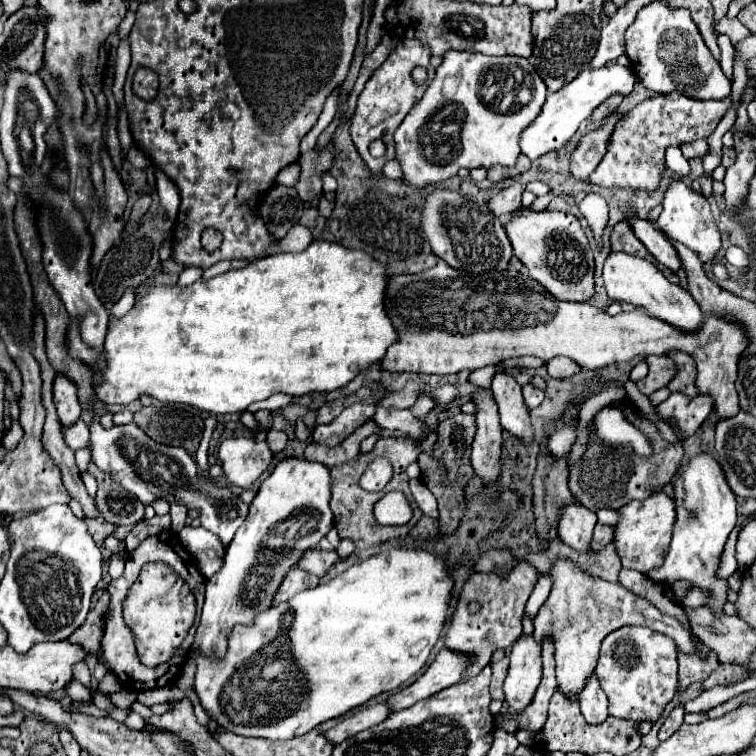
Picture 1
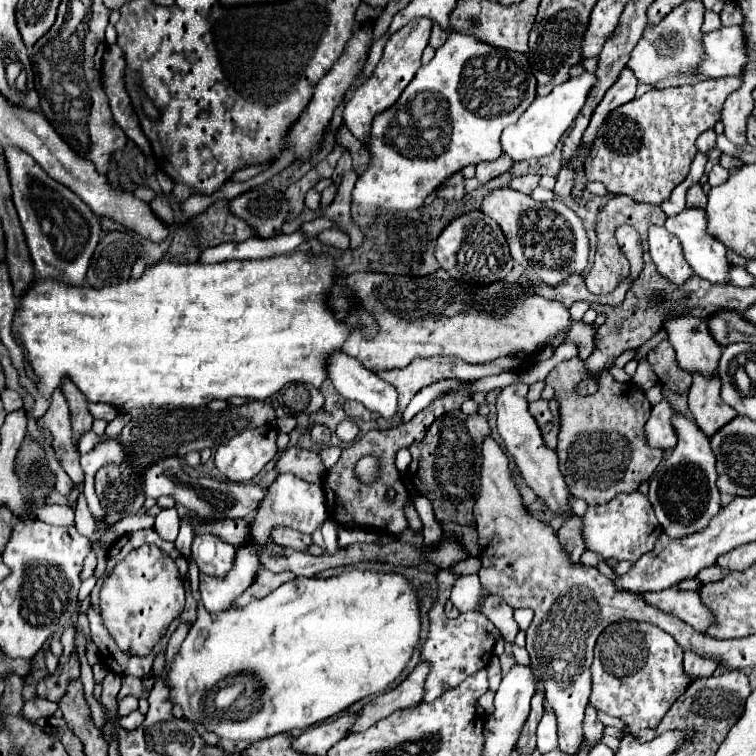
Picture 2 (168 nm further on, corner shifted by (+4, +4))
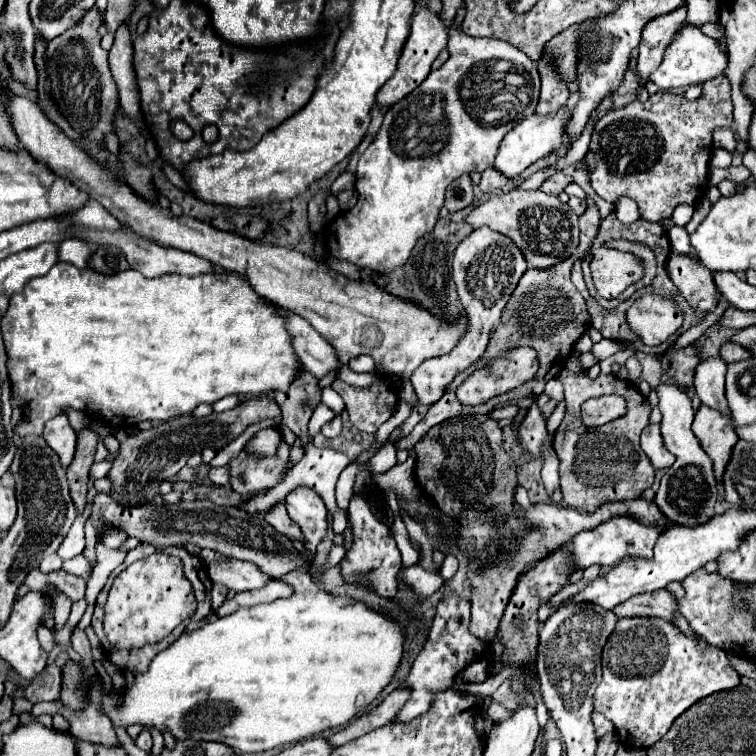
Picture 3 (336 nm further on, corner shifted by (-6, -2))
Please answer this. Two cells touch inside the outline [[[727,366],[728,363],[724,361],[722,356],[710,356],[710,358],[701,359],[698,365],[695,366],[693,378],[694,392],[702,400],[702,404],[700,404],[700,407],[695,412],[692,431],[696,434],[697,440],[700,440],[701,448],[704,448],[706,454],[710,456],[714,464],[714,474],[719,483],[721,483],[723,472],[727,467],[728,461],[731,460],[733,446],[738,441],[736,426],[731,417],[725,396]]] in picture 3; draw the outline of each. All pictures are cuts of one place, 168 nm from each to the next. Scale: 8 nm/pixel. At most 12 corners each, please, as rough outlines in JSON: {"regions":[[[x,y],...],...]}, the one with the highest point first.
{"regions":[[[699,360],[693,387],[702,404],[731,415],[725,396],[728,363]],[[700,404],[692,431],[716,479],[738,441],[731,415]]]}

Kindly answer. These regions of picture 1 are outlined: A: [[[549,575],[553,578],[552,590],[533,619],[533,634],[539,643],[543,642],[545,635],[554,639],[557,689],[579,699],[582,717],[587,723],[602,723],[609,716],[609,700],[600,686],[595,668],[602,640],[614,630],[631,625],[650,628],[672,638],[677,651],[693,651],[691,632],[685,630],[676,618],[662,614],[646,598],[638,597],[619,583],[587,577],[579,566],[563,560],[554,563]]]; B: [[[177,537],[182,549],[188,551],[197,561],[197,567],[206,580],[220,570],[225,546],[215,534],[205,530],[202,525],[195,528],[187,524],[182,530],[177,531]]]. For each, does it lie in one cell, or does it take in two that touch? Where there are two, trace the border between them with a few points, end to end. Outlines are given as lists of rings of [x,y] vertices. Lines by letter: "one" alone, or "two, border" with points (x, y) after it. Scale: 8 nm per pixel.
A: two, border (594, 671), (586, 677), (578, 694), (579, 698)
B: one

